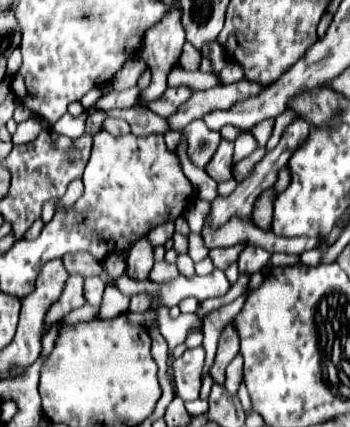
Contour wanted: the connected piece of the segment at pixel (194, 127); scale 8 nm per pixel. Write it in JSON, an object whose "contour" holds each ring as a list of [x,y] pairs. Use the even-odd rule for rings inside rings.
{"contour":[[[194,121],[188,127],[188,155],[194,165],[206,167],[206,163],[212,159],[218,143],[220,143],[220,133],[208,131],[202,121]]]}

